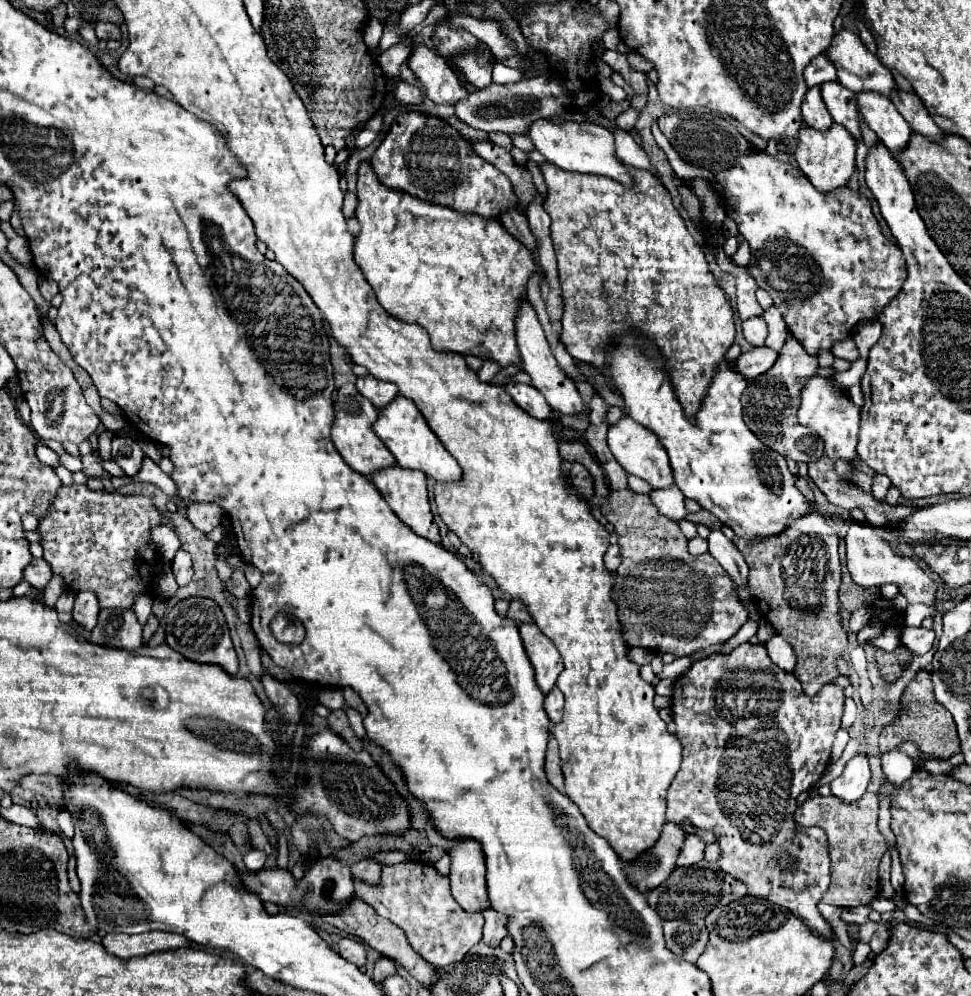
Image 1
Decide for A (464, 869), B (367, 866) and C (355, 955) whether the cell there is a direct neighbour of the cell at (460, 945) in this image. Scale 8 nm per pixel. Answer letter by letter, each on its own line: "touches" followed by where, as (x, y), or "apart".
A: touches (457, 901)
B: touches (370, 881)
C: apart

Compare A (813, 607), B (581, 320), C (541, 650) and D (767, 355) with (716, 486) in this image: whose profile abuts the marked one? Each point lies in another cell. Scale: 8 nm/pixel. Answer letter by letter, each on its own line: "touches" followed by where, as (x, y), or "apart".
A: touches (775, 534)
B: touches (667, 369)
C: apart
D: touches (739, 372)

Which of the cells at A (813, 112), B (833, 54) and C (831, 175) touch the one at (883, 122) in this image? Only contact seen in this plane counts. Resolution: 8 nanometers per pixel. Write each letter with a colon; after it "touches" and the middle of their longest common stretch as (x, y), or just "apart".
A: apart
B: touches (874, 92)
C: apart

